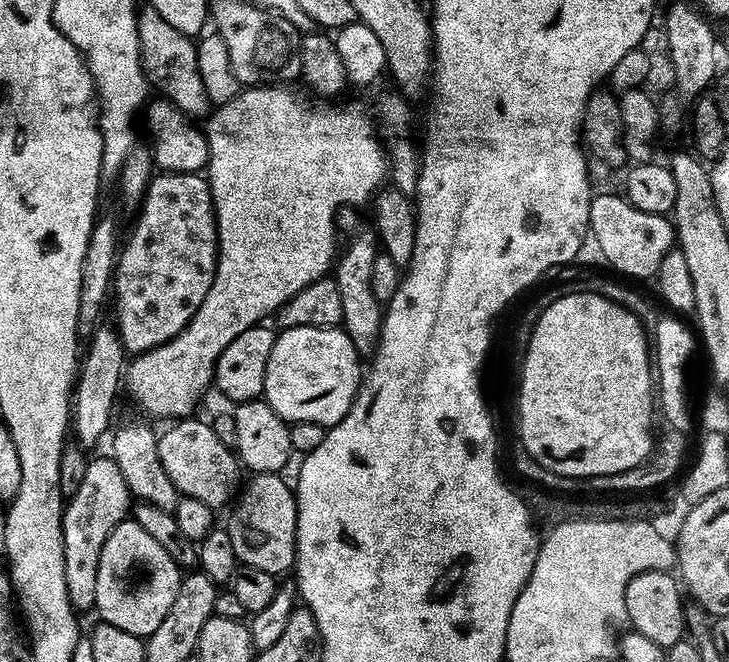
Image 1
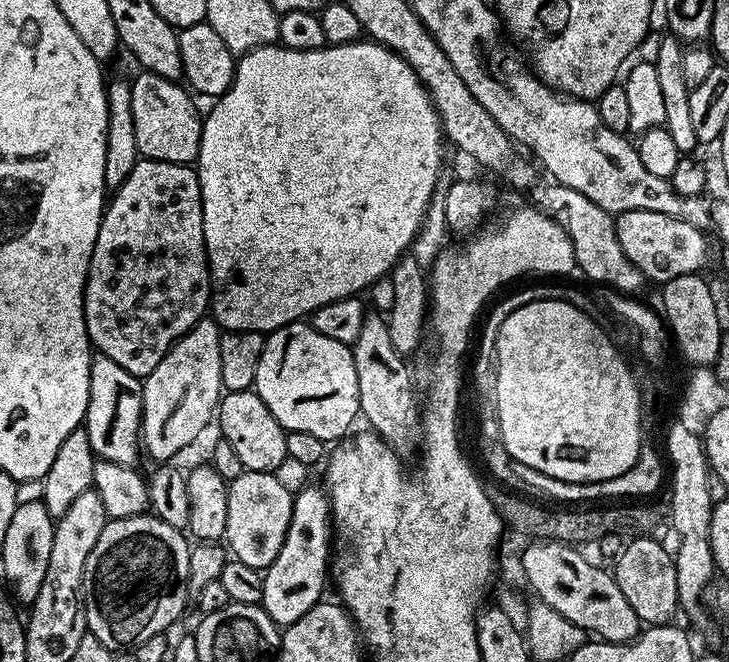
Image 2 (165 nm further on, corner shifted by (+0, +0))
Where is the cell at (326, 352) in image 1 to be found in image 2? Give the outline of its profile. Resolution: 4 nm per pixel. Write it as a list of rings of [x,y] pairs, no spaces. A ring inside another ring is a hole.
[[[308,322],[287,324],[265,339],[254,391],[260,395],[262,402],[266,402],[270,414],[274,414],[285,433],[314,434],[314,438],[319,440],[336,442],[349,435],[348,427],[360,416],[358,374],[354,374],[351,347],[334,342],[334,338],[326,338],[326,334],[318,334],[318,330],[314,330]]]

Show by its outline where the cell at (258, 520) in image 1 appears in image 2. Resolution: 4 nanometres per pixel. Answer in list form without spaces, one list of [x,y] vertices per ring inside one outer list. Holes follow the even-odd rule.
[[[245,469],[242,475],[229,483],[229,509],[224,540],[235,559],[261,570],[272,564],[285,541],[286,530],[289,529],[293,495],[286,490],[275,473],[270,472]]]

